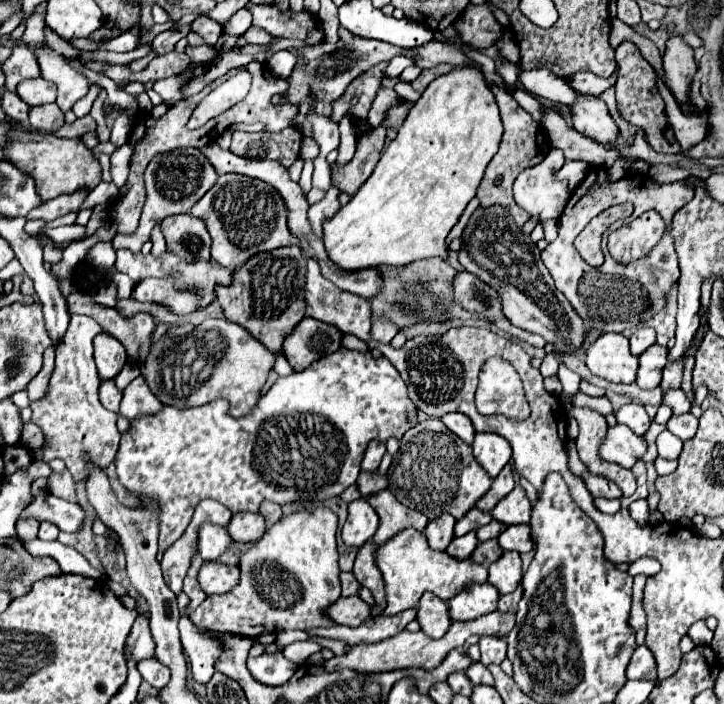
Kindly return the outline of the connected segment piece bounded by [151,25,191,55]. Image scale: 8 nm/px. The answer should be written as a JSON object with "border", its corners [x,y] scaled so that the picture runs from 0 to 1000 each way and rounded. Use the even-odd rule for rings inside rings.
{"border":[[[253,36],[247,44],[225,44],[225,47],[220,47],[214,55],[211,55],[211,61],[209,61],[209,67],[211,67],[211,72],[217,75],[217,78],[228,78],[228,75],[233,75],[233,72],[239,72],[239,64],[247,58],[247,55],[253,55],[258,47],[261,47],[264,41],[261,41],[261,36]]]}

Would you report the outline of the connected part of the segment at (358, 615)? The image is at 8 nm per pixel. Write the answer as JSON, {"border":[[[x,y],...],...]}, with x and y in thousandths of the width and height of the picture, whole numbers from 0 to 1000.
{"border":[[[471,848],[452,868],[460,882],[479,891],[496,891],[512,876],[512,862],[499,848]]]}

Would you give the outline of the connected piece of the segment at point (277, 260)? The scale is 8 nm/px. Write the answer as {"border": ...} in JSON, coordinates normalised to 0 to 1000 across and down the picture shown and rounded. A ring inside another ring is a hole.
{"border":[[[413,348],[388,351],[377,359],[358,359],[341,368],[330,382],[322,385],[319,405],[300,405],[300,428],[305,430],[311,450],[338,464],[355,484],[369,490],[374,499],[385,499],[394,479],[421,450],[421,362]]]}

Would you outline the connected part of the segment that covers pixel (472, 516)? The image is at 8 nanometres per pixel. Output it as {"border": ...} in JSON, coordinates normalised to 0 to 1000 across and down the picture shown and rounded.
{"border":[[[656,720],[656,723],[651,723],[637,740],[631,740],[631,746],[628,746],[628,763],[645,760],[648,754],[656,754],[656,751],[673,746],[678,737],[681,737],[681,734],[678,734],[675,729],[664,729],[664,726]]]}

